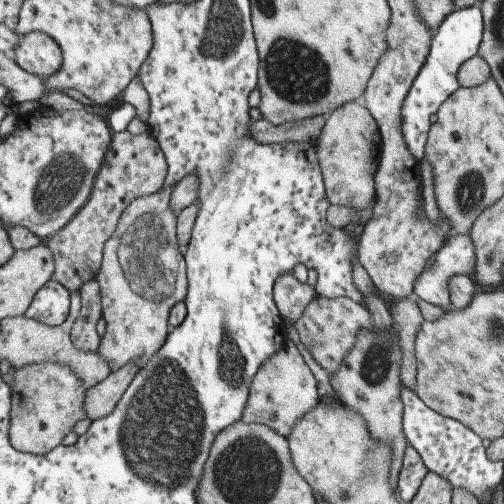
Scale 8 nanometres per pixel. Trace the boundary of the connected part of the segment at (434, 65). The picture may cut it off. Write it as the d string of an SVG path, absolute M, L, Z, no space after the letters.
M480 4L456 9L448 14L434 31L426 62L414 79L400 111L403 139L418 164L425 156L427 134L431 127L430 116L461 87L457 79L460 65L477 55L482 35L483 16Z

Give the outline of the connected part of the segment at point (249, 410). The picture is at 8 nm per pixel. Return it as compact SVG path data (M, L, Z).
M288 338L283 343L283 349L264 361L256 371L249 386L241 420L245 423L266 425L274 432L287 437L297 422L318 404L319 384L300 352L300 346Z

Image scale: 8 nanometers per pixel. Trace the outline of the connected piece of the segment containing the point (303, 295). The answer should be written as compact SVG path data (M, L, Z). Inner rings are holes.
M292 273L280 275L273 286L273 299L285 327L294 325L316 296L316 287L298 282Z

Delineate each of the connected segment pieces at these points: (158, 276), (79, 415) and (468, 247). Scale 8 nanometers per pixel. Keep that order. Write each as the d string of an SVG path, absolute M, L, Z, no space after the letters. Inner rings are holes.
M170 186L168 189L159 189L155 193L149 194L145 197L137 198L133 200L126 210L120 215L116 230L114 234L104 243L103 248L103 259L101 262L101 267L99 268L98 274L95 276L99 284L100 294L101 294L101 311L102 317L107 322L106 331L101 336L100 346L98 347L97 352L103 359L109 364L111 373L116 372L118 369L121 369L124 365L128 363L135 363L138 369L144 369L148 364L148 361L162 348L166 337L170 331L168 324L168 317L170 314L170 309L177 303L182 302L186 296L188 290L188 279L186 274L185 266L182 262L182 252L179 248L177 242L177 236L175 228L177 221L177 213L175 213L169 202L171 201L171 192L173 186Z
M58 363L33 364L12 371L11 374L15 378L14 385L10 386L11 445L23 453L45 455L62 444L78 420L87 418L83 404L88 389L82 386L69 366Z
M453 234L439 248L429 269L417 277L413 288L414 296L443 308L445 312L451 310L447 284L459 274L472 277L474 265L475 248L469 234Z

